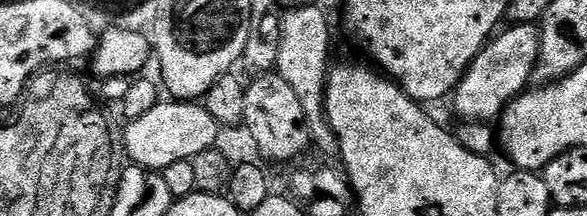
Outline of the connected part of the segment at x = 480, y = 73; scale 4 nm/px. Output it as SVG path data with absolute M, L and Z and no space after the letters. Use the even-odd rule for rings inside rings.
M515 24L512 30L496 33L483 50L471 61L463 79L455 85L455 110L463 120L487 124L490 118L498 119L514 98L528 89L531 74L536 73L541 61L541 34L534 25Z

